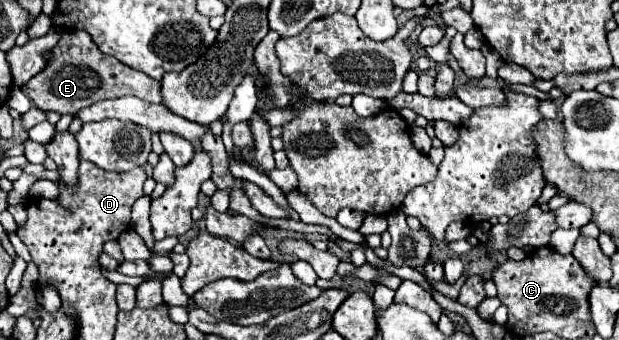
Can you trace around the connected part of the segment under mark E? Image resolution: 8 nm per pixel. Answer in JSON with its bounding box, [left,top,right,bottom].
[27,31,161,115]

